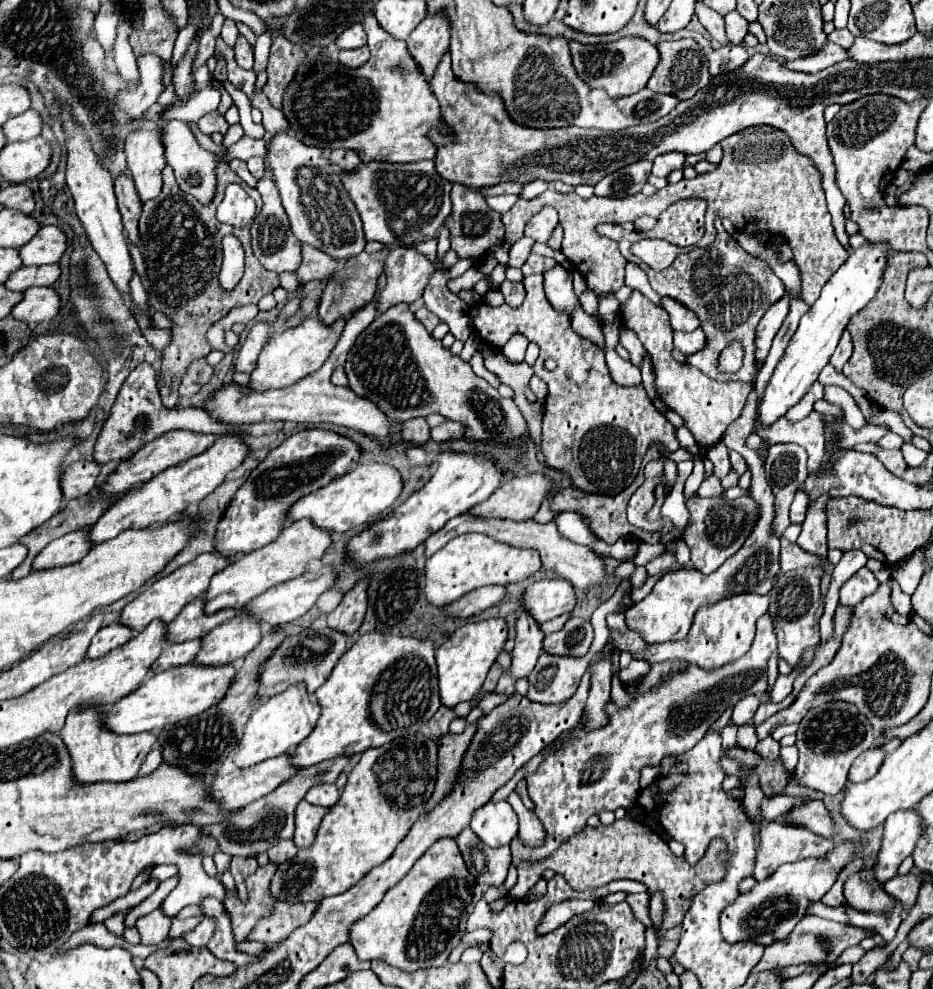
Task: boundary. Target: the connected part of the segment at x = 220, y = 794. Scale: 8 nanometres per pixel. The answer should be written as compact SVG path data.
M236 748L229 753L229 756L227 756L225 762L218 770L219 774L215 776L215 780L211 784L213 798L219 800L221 806L227 808L227 810L243 808L249 802L255 802L255 800L263 798L265 794L271 794L271 790L275 790L275 786L281 786L283 782L287 782L287 778L291 778L291 774L297 774L297 770L299 770L299 766L291 766L291 754L283 754L279 758L271 758L267 762L259 762L259 766L251 766L247 770L239 770L233 763L235 754Z

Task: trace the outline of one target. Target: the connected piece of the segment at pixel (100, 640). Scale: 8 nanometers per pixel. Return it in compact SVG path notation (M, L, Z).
M113 622L109 626L103 626L95 634L95 638L91 640L91 646L87 650L87 658L89 660L99 658L99 656L107 654L109 650L123 646L125 642L131 640L131 634L133 634L133 630L127 630L127 626L123 626L121 622Z

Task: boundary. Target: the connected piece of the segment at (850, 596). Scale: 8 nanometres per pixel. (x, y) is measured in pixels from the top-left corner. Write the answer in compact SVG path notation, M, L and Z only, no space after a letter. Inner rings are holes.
M861 568L855 572L843 586L841 586L841 604L843 606L857 606L865 596L871 596L877 590L879 582L871 574L871 570Z

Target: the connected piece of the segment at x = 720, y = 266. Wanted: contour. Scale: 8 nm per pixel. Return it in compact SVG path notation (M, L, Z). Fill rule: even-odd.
M715 218L715 228L717 228L717 238L709 248L697 248L687 254L679 254L677 262L673 262L669 268L655 272L649 266L643 266L643 262L631 254L631 244L641 240L641 232L627 232L617 224L601 224L599 234L609 236L619 242L621 254L629 260L639 264L651 282L651 288L659 294L671 296L685 304L689 310L693 310L699 320L701 328L707 336L705 348L687 356L687 362L711 376L717 382L733 380L735 382L747 382L753 384L759 372L759 364L755 358L755 330L767 308L777 302L785 294L783 282L773 276L771 268L763 264L759 258L749 256L737 240L733 240L727 230L723 228L721 218ZM731 340L741 340L745 348L745 358L743 358L743 368L737 374L719 374L717 372L717 358L719 352L731 342Z

